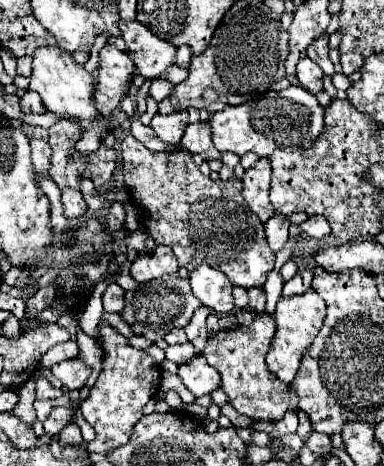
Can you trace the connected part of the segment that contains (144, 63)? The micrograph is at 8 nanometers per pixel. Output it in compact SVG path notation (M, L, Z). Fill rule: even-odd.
M118 20L118 28L122 30L122 38L124 38L124 42L128 46L128 54L132 56L132 62L134 62L130 86L132 86L132 78L136 78L136 76L142 76L144 80L156 78L172 64L176 46L154 36L138 20Z

